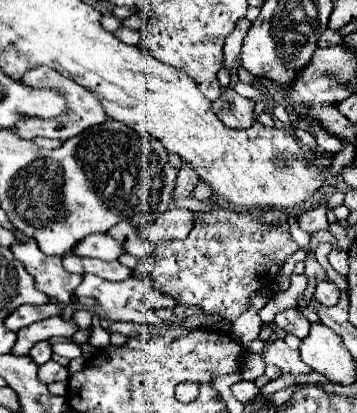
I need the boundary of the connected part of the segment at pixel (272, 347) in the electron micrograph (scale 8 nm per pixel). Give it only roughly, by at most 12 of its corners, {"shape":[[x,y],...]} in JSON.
{"shape":[[281,339],[265,345],[263,361],[283,373],[309,373],[299,351]]}

